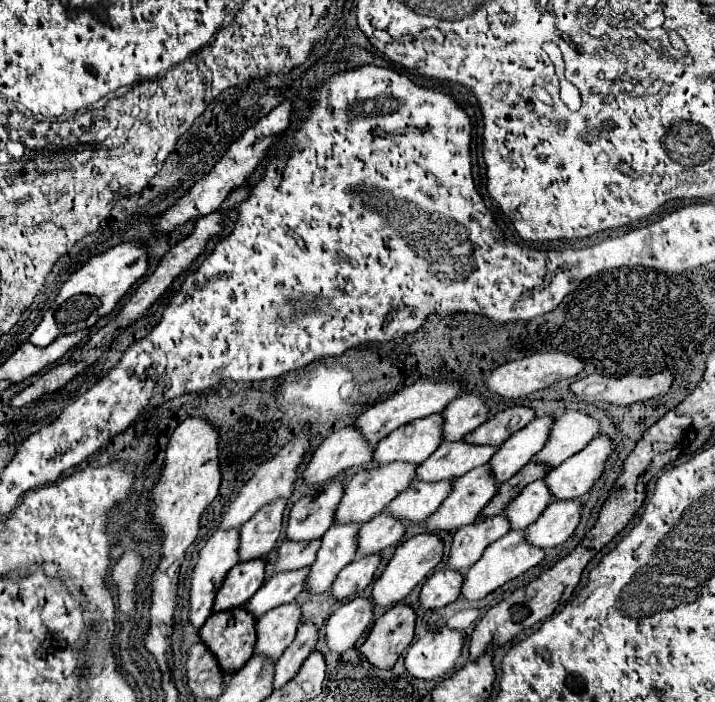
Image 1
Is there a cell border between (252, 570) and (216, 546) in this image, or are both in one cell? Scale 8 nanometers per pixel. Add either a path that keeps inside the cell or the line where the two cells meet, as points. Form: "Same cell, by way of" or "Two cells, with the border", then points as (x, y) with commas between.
Two cells, with the border (212, 613), (215, 595), (221, 588), (225, 575), (238, 563)

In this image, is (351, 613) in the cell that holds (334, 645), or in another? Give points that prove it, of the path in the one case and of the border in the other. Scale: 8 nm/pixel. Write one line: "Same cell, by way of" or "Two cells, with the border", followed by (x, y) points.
Same cell, by way of (337, 627)

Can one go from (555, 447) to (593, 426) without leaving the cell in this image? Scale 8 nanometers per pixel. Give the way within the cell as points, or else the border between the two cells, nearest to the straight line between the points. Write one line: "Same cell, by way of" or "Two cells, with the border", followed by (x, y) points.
Same cell, by way of (574, 434)

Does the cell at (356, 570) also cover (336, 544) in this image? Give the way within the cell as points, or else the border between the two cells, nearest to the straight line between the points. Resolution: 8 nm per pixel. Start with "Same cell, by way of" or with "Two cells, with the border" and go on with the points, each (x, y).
Two cells, with the border (329, 592), (331, 585), (333, 584), (333, 581), (341, 572), (341, 569), (349, 565), (351, 561), (354, 561), (357, 558)

